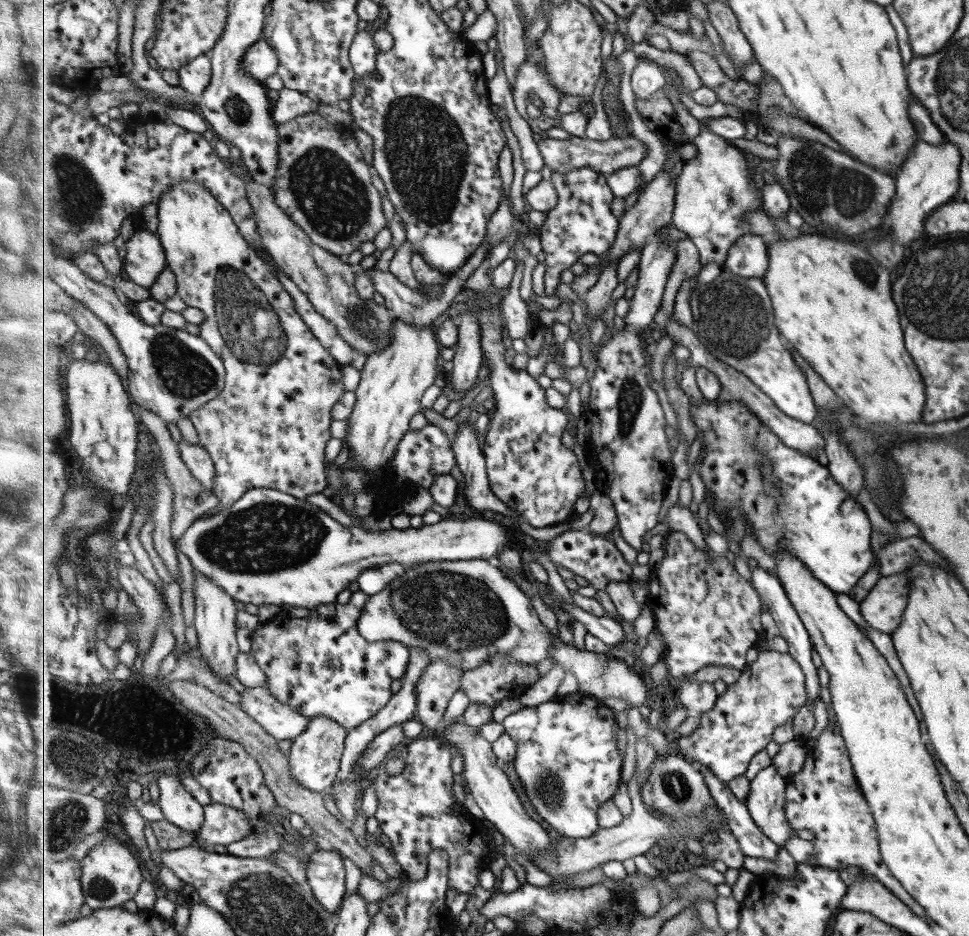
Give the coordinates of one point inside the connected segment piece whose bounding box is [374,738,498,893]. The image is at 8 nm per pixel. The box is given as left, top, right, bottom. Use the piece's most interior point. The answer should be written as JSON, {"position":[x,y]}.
{"position":[417,810]}

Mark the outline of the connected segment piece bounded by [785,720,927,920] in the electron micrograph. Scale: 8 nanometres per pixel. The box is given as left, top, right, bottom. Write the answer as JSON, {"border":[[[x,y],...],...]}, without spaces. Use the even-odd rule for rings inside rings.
{"border":[[[829,721],[821,733],[814,738],[814,749],[807,746],[801,772],[787,776],[786,796],[787,820],[791,830],[810,830],[812,840],[803,840],[796,835],[785,845],[786,850],[801,865],[807,865],[810,856],[815,859],[814,867],[840,871],[847,867],[861,867],[871,874],[895,898],[909,907],[912,914],[927,920],[925,911],[905,892],[901,883],[889,872],[881,861],[876,840],[876,830],[869,806],[864,800],[852,771],[848,749],[840,735],[839,724]]]}

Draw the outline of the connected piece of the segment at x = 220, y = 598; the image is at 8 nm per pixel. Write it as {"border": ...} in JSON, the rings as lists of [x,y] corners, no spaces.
{"border":[[[194,570],[195,583],[195,628],[197,638],[199,640],[199,649],[202,659],[208,662],[208,666],[218,677],[227,684],[239,686],[238,684],[238,668],[237,659],[240,656],[239,640],[237,640],[237,610],[238,605],[233,597],[227,595],[221,586],[213,583],[208,576],[202,574],[198,570]]]}

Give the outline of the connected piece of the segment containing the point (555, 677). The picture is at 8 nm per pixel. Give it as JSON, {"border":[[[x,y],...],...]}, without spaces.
{"border":[[[556,663],[547,674],[539,679],[539,682],[521,690],[517,698],[523,707],[531,707],[540,705],[546,701],[556,699],[557,688],[561,686],[563,678],[565,678],[566,670],[561,664]]]}

